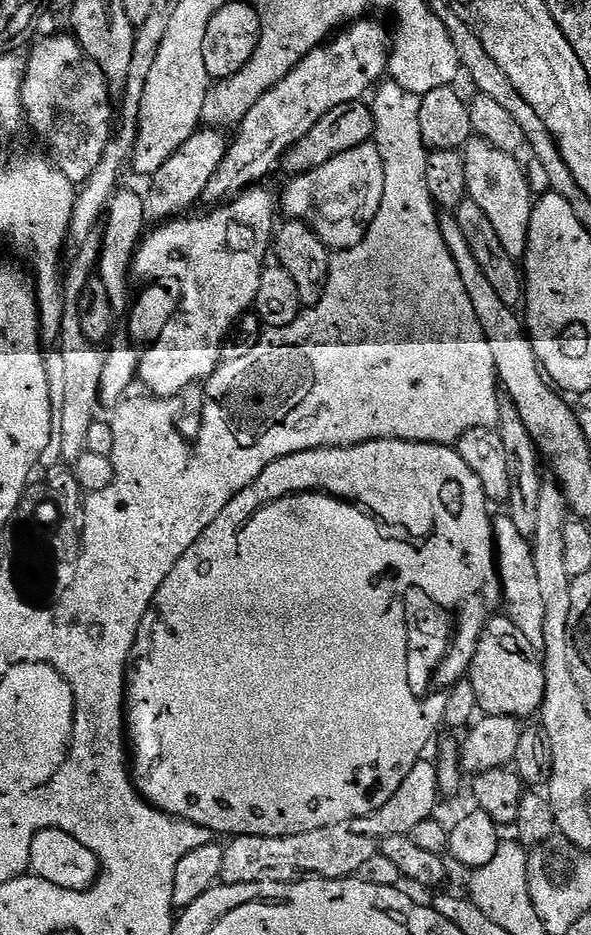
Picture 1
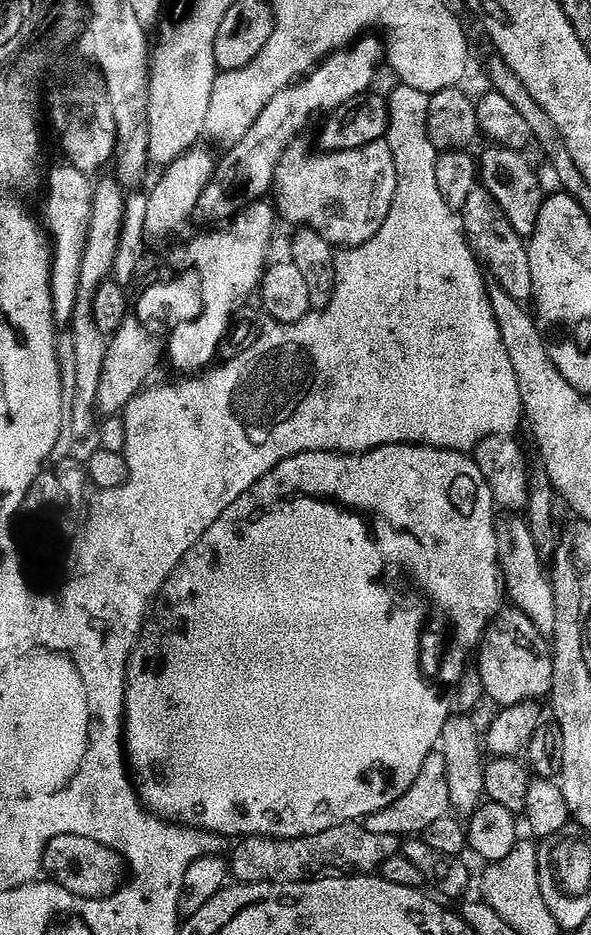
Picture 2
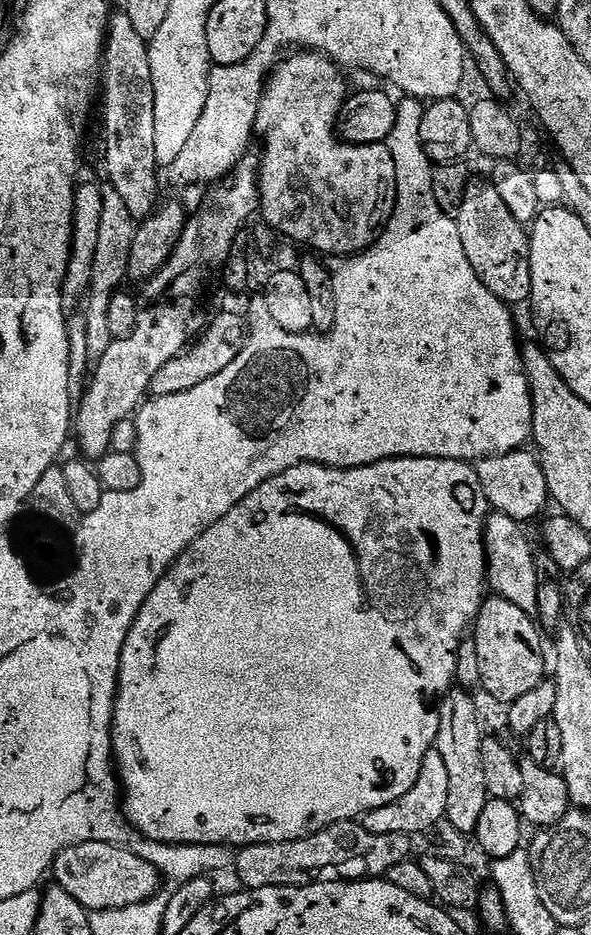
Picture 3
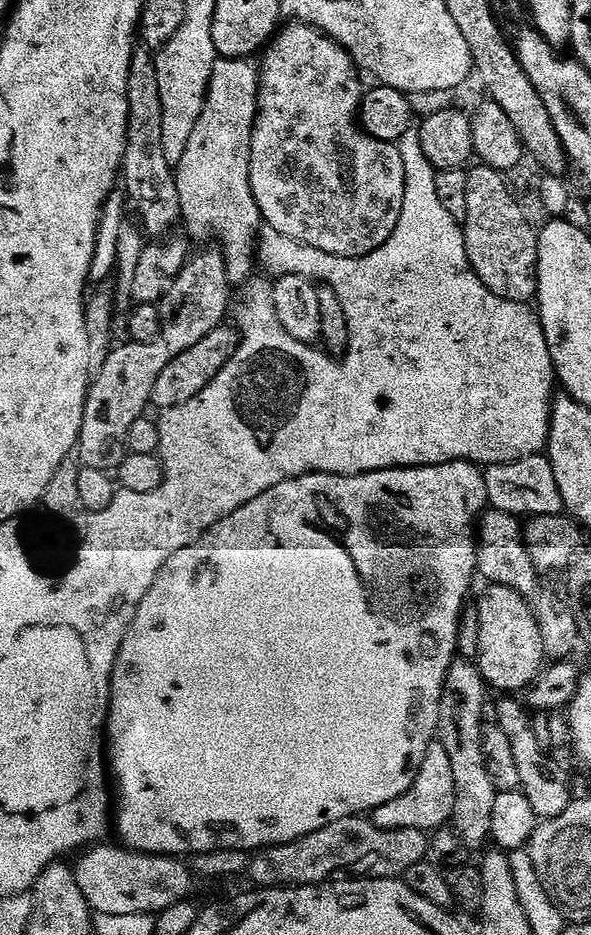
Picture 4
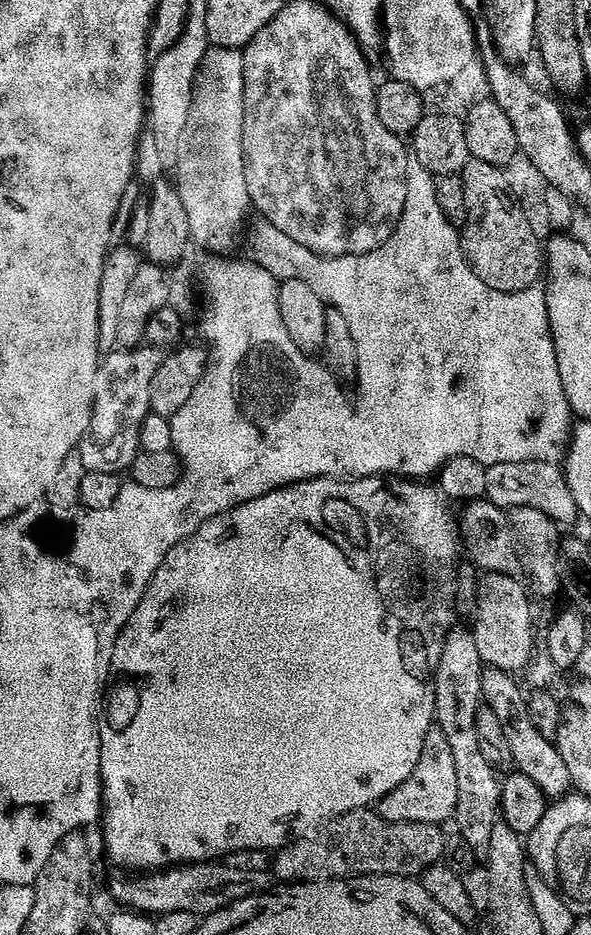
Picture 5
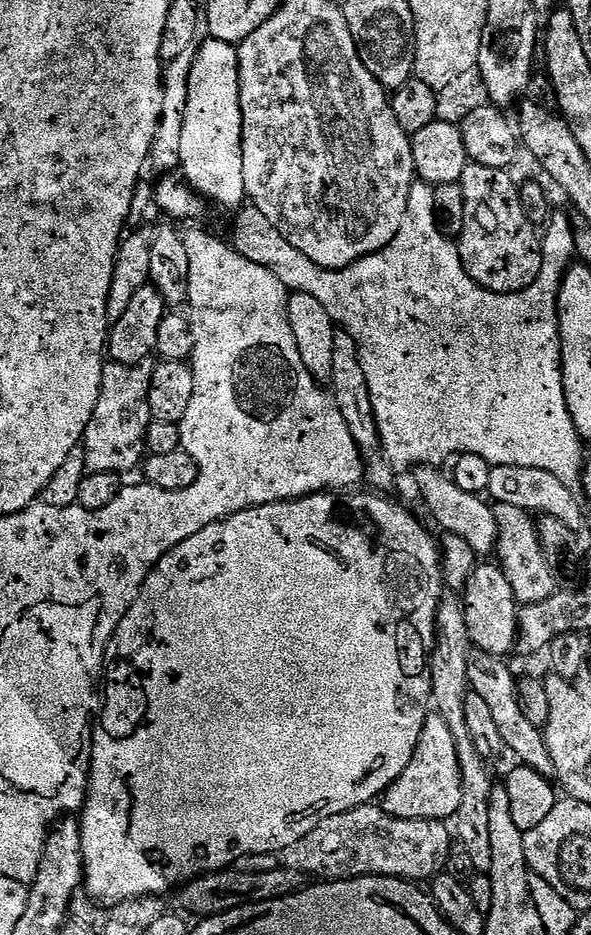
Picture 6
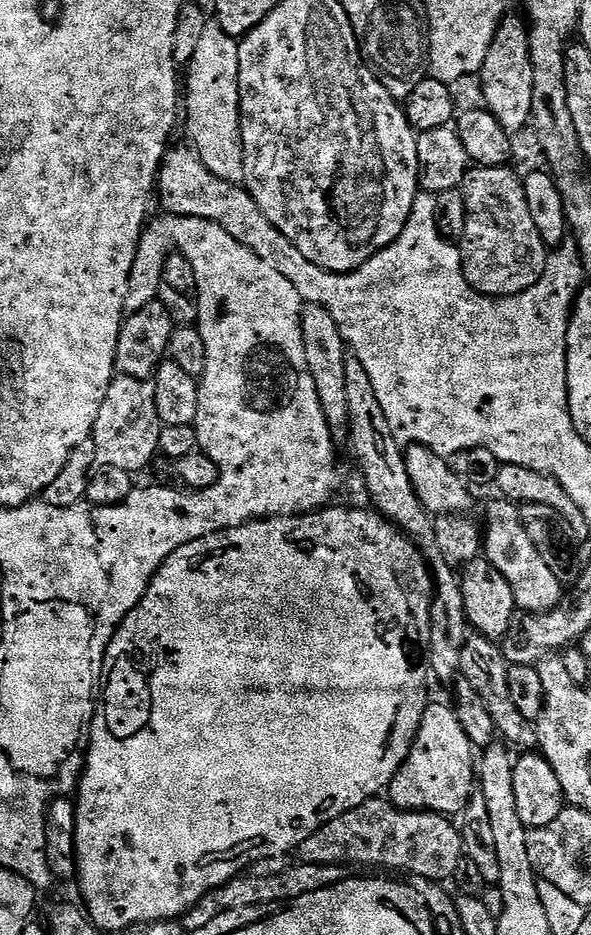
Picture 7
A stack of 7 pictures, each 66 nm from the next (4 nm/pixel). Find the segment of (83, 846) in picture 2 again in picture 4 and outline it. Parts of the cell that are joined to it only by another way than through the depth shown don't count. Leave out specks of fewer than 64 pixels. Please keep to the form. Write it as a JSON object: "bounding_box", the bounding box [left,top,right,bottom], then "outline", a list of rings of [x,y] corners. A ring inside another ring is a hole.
{"bounding_box":[72,843,197,914],"outline":[[[97,843],[95,846],[81,851],[75,857],[75,859],[77,858],[76,864],[74,863],[72,868],[74,878],[78,882],[78,890],[82,890],[82,894],[93,913],[134,914],[135,912],[143,912],[145,914],[159,914],[170,905],[187,901],[192,896],[190,894],[192,887],[196,884],[197,877],[189,865],[189,869],[184,865],[186,863],[183,859],[170,856],[154,856],[146,852],[133,852],[127,846],[115,848],[112,844],[104,843]]]}

